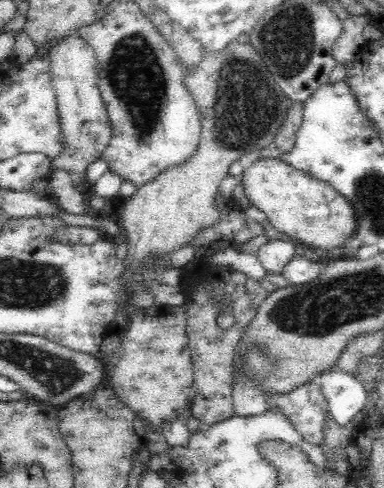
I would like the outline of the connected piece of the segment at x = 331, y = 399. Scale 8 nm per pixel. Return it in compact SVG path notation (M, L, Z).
M337 365L318 374L313 383L321 388L328 401L329 415L341 429L357 418L367 403L364 385L355 375L346 374Z

